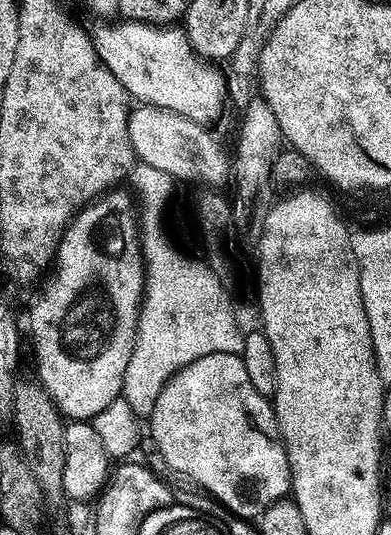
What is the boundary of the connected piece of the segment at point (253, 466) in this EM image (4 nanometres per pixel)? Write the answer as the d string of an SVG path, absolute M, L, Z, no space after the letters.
M239 353L204 354L204 358L196 358L196 362L181 368L167 382L164 390L160 390L160 398L156 398L156 406L148 418L148 424L150 424L150 436L154 439L155 446L158 447L155 448L157 455L162 456L164 462L168 462L168 466L172 466L172 470L180 473L191 485L197 486L202 492L213 496L219 504L236 516L257 518L261 512L268 510L268 506L272 506L278 500L285 500L291 495L290 463L286 457L286 445L282 443L282 434L278 431L278 419L274 416L274 405L267 397L258 393L256 386L252 386L252 381L248 379L248 370L244 370L244 362Z

